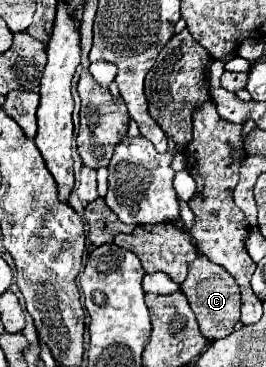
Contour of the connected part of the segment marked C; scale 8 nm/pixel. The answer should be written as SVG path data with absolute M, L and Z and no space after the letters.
M206 256L196 258L190 264L186 280L182 282L182 292L186 294L190 308L194 310L194 314L198 318L200 332L208 340L224 338L234 330L234 324L240 320L240 288L236 284L236 280L230 276L230 272L226 272L222 266L214 264Z

